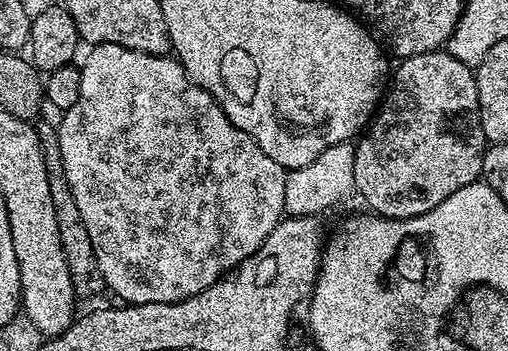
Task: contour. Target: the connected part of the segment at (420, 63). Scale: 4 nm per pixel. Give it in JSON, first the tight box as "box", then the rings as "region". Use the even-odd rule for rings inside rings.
{"box":[354,51,482,219],"region":[[[444,51],[408,57],[399,65],[402,66],[395,73],[393,70],[392,84],[380,108],[354,146],[356,193],[366,200],[365,208],[377,216],[408,219],[432,211],[432,207],[444,203],[448,195],[473,183],[468,175],[481,176],[482,157],[476,157],[476,151],[470,153],[470,149],[458,147],[452,135],[454,127],[446,127],[446,117],[442,117],[446,113]],[[428,153],[432,153],[432,157],[428,157]],[[440,153],[464,155],[454,163],[452,159],[442,159]],[[464,167],[474,171],[464,173]]]}

